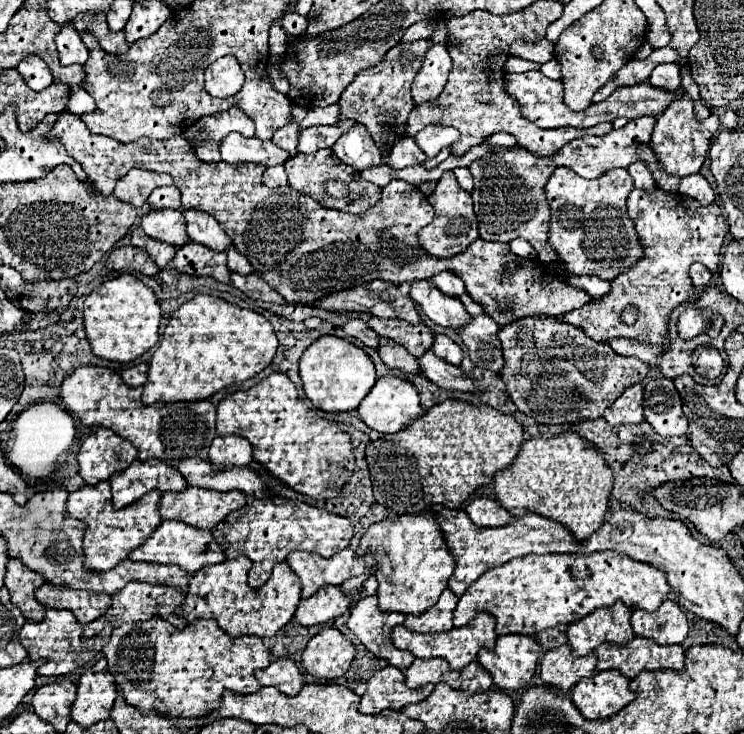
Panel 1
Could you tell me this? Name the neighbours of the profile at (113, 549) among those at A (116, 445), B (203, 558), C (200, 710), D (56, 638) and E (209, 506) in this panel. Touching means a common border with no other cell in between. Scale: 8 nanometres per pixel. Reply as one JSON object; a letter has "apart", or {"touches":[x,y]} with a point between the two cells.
{"A":{"touches":[97,483]},"B":{"touches":[145,539]},"C":"apart","D":"apart","E":{"touches":[158,507]}}

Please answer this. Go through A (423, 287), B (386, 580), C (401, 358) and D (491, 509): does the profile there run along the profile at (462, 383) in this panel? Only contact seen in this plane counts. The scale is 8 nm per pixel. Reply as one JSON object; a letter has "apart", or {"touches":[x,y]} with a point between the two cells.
{"A":"apart","B":"apart","C":{"touches":[420,366]},"D":"apart"}

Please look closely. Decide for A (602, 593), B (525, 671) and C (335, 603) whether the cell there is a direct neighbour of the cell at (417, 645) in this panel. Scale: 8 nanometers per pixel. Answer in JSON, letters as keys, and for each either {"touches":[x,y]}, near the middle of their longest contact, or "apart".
{"A":{"touches":[478,614]},"B":{"touches":[487,649]},"C":"apart"}

